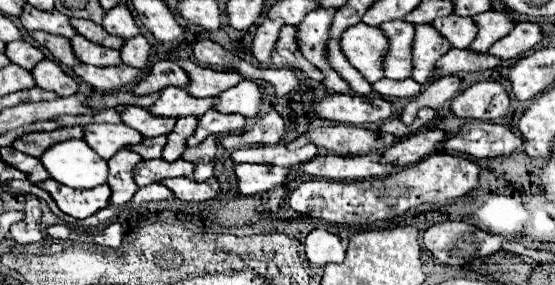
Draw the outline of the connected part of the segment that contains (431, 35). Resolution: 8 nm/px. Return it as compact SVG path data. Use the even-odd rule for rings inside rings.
M419 24L415 28L413 42L413 80L427 84L435 78L435 62L451 50L451 44L439 36L439 30L433 24Z

